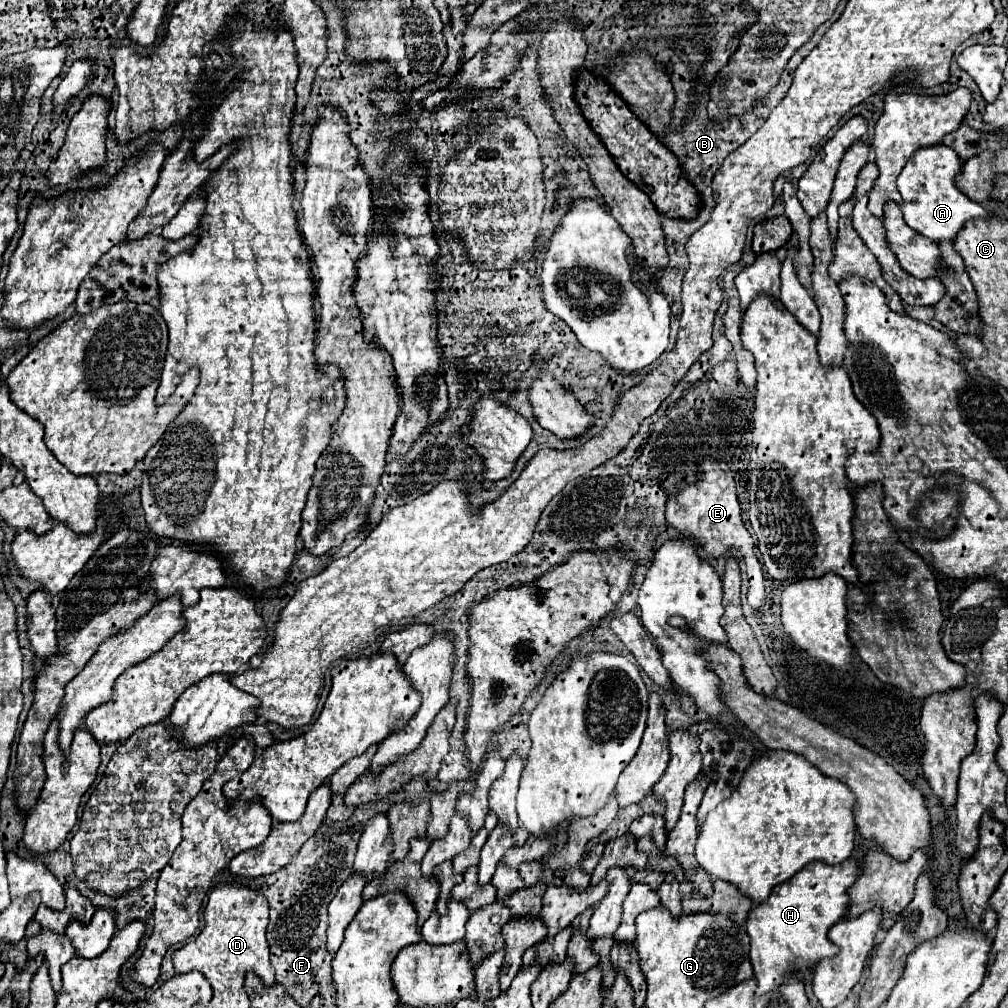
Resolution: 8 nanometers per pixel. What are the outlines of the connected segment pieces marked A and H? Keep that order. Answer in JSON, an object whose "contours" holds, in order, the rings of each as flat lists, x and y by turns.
{"contours":[[[935,144,935,146,925,146,919,148,909,162,905,164,905,168,901,170,899,178,897,178,897,190,901,194,901,212,903,212,903,220,907,222,909,228,913,228,915,232,923,234,925,238,933,240,933,242,941,242,941,240,953,240,957,236,957,232,965,226,967,220,981,216,981,218,989,218,989,212,969,200,957,186,955,186,955,176,961,172,961,162,959,156,953,148,945,146,945,144]],[[849,858,841,864,809,862,791,880,775,886,769,898,755,904,747,918,747,934,751,938,751,964,759,982,757,994,765,994,783,984,783,976,797,966,813,966,823,958,837,954,837,946,829,942,829,928,839,922,849,908,849,888,861,876,859,862]]]}

